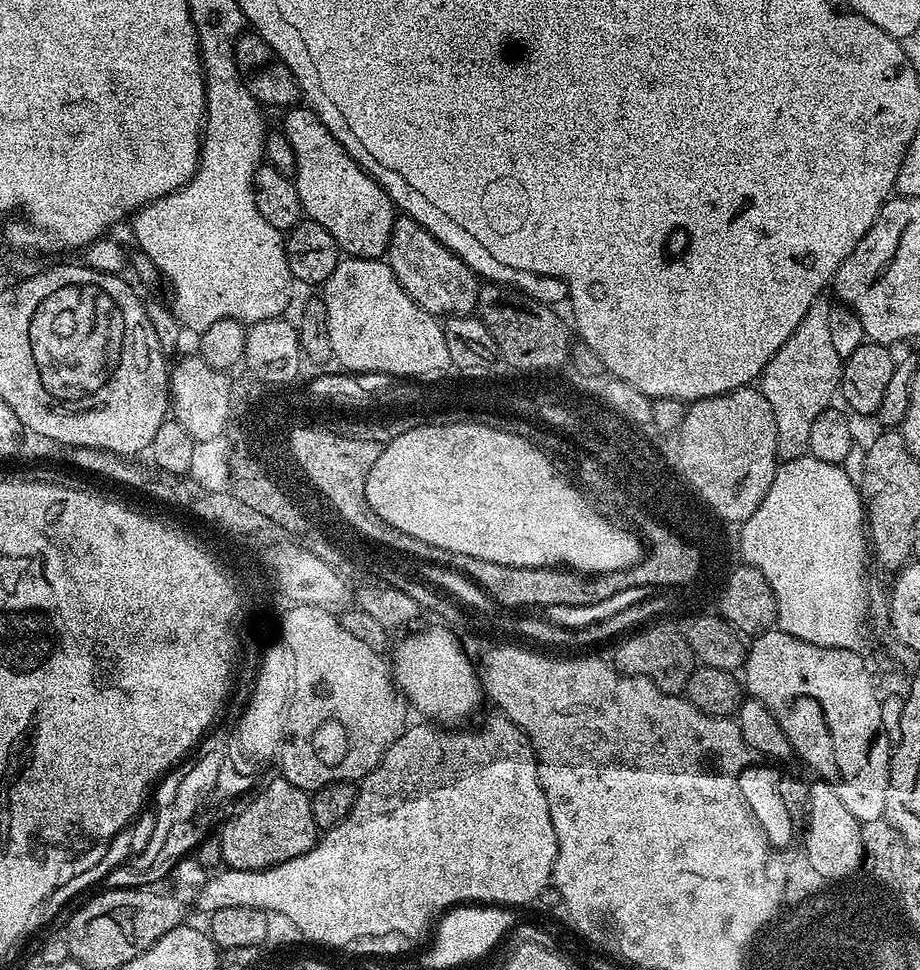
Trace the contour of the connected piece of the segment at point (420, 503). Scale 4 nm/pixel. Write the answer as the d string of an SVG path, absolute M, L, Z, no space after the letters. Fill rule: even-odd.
M455 427L455 428L428 428L424 431L410 430L402 435L395 442L387 444L387 451L381 456L379 464L372 472L372 477L368 480L365 488L366 502L391 527L402 530L402 534L410 534L430 546L440 547L444 551L457 552L462 556L473 556L474 558L484 559L486 562L494 564L504 564L506 567L522 568L554 568L571 570L573 573L589 572L595 574L599 569L621 568L632 564L636 560L637 548L635 540L630 536L618 533L611 525L604 520L596 518L591 509L587 508L583 502L582 494L576 486L564 486L560 477L552 471L551 464L544 460L544 456L533 453L527 449L523 441L516 440L513 436L501 436L497 432L488 431L488 428L478 427Z

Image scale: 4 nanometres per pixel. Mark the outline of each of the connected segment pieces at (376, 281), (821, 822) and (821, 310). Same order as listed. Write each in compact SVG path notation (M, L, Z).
M361 256L341 259L340 264L322 285L322 299L326 310L328 337L332 356L341 362L341 369L349 373L364 372L429 372L444 368L448 351L433 323L435 315L428 313L414 303L402 290L394 270L390 270L387 259L367 260Z
M813 779L808 788L808 830L804 834L802 854L812 858L811 865L820 869L826 877L844 882L851 867L855 867L860 853L866 849L866 832L858 818L846 810L842 798L825 780Z
M818 299L812 303L810 310L806 310L794 334L790 334L792 342L778 350L774 358L770 358L758 381L760 393L774 410L776 454L781 461L797 459L807 453L810 425L814 423L814 418L818 418L818 414L822 414L822 410L830 407L833 403L832 394L840 388L842 361L830 339L832 304L826 300Z

